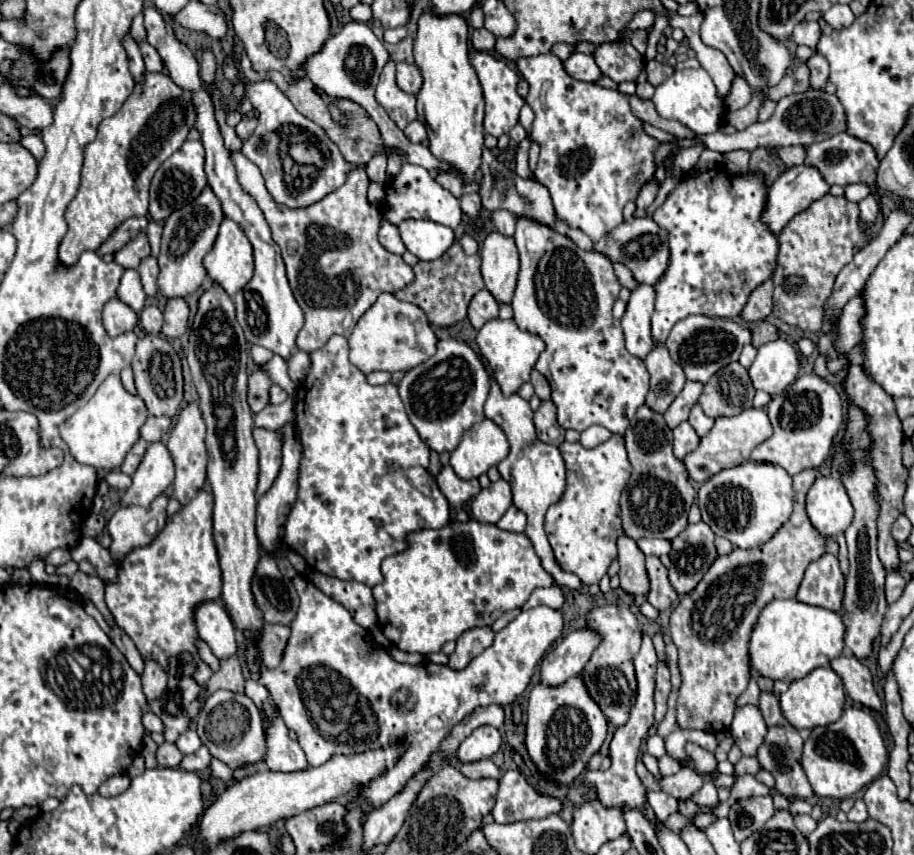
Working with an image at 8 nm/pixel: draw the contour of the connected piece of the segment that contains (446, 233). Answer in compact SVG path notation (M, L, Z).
M406 219L398 225L406 249L420 261L434 261L454 243L454 231L446 225L426 219Z

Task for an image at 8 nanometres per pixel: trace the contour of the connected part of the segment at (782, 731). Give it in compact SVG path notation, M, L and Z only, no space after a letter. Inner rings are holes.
M792 725L768 727L764 743L758 747L758 753L756 753L760 767L774 775L776 789L790 799L812 799L814 797L814 791L812 791L812 787L810 787L810 783L808 783L808 779L806 779L806 775L798 763L798 755L802 755L802 743L808 735L810 735L808 729L798 731Z

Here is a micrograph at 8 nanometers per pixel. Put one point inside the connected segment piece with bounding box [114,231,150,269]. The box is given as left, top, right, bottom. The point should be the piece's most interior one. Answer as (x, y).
(129, 256)

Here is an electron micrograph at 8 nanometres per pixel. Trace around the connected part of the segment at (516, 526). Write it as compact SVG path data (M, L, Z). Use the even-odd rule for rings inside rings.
M510 507L502 517L500 521L496 523L500 529L504 531L510 531L510 533L524 533L524 527L526 527L526 515L518 509L518 507Z

